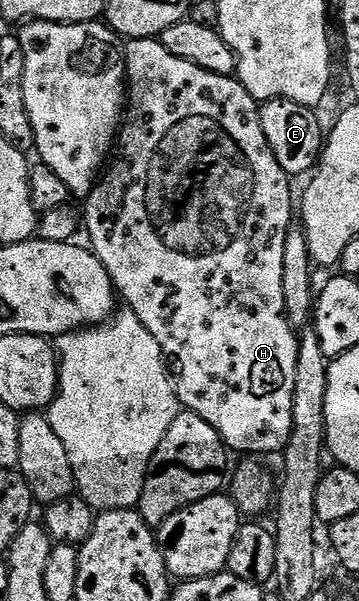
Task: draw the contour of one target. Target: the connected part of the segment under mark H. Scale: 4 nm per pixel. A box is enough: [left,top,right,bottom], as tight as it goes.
[82,38,300,457]

